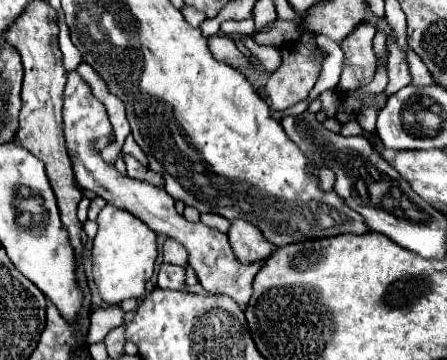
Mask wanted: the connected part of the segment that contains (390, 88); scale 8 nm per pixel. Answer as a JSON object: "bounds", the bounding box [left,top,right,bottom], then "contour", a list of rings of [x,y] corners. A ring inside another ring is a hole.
{"bounds":[377,19,411,95],"contour":[[[381,19],[377,23],[377,29],[387,35],[387,47],[389,47],[389,59],[387,59],[389,83],[383,89],[383,93],[393,95],[401,87],[411,83],[411,71],[409,71],[409,63],[407,63],[407,53],[403,49],[399,49],[399,45],[395,45],[397,39],[393,37],[393,31],[391,31],[391,25],[387,23],[387,19]]]}

